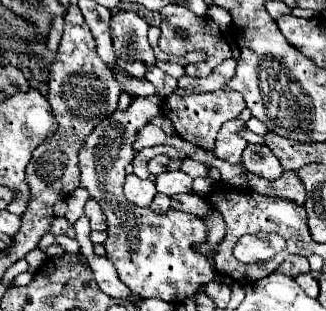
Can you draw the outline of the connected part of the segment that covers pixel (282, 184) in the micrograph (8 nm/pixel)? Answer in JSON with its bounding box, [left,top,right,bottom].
[245,170,305,206]

